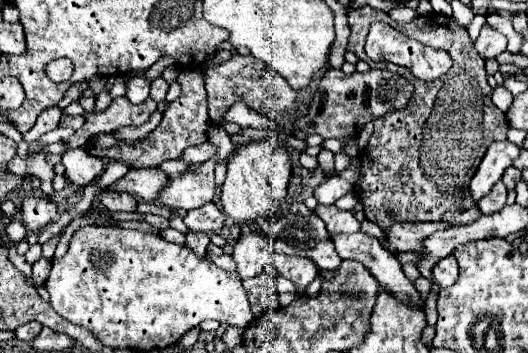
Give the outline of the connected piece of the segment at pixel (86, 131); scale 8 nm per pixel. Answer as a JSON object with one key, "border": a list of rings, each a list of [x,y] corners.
{"border":[[[120,96],[102,112],[84,112],[84,118],[86,118],[84,126],[63,141],[70,146],[69,149],[84,147],[92,136],[98,136],[102,132],[112,132],[120,126],[140,126],[148,122],[154,110],[156,110],[156,102],[152,98],[148,98],[140,106],[134,106],[134,104],[128,104],[126,96]]]}

